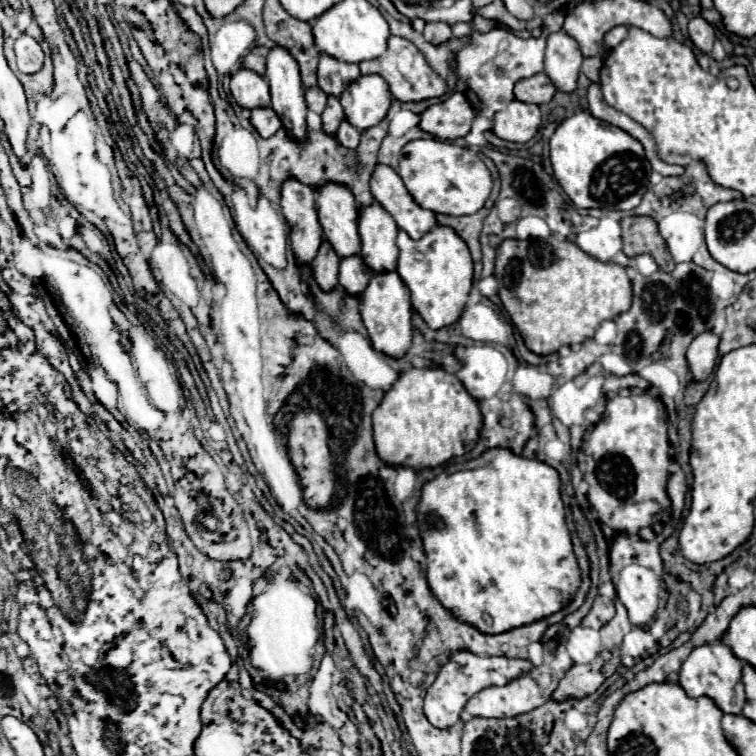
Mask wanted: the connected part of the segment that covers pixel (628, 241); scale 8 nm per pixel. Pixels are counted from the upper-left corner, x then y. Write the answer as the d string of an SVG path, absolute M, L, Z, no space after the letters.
M624 217L620 225L622 225L624 253L628 257L648 253L654 257L658 267L666 273L670 273L676 267L674 259L668 253L666 241L658 233L656 221L652 217Z

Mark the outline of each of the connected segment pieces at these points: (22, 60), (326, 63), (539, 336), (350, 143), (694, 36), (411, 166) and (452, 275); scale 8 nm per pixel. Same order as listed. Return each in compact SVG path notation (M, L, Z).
M22 35L16 39L14 53L20 73L36 73L44 65L44 53L40 49L40 43L30 35Z
M320 55L320 63L316 69L318 87L326 95L340 97L340 93L360 77L360 69L356 63L344 63L330 55Z
M556 237L546 239L506 239L496 253L494 277L498 281L498 297L508 311L512 323L520 331L526 347L536 355L556 353L562 345L582 343L594 337L602 321L614 319L616 315L630 309L632 285L626 269L616 263L602 263L584 253L576 243L560 241Z
M346 119L340 123L340 129L336 133L336 139L340 145L348 147L348 149L356 149L360 143L360 131L354 129Z
M702 17L690 19L688 35L690 35L690 41L694 43L694 47L698 47L702 53L712 51L712 45L714 45L716 37L714 37L714 27L708 21L704 21Z
M418 139L410 141L402 147L398 161L398 175L402 177L412 199L434 213L446 215L470 215L484 207L490 191L492 177L480 157L466 149L456 147L452 143L444 143L440 139Z
M440 225L418 241L410 239L408 233L400 231L396 245L400 249L396 273L408 287L412 307L418 311L418 315L426 321L430 329L442 329L456 323L462 315L472 287L474 267L468 245L456 235L456 231Z

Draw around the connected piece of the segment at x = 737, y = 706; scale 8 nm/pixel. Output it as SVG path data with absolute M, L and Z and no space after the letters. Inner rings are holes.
M722 641L706 643L690 653L690 657L680 667L680 687L688 697L710 697L722 713L742 713L746 703L742 685L742 661Z

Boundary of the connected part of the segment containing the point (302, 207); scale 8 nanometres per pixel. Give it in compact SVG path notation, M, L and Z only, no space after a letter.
M296 179L284 181L282 211L290 225L290 247L296 263L312 263L322 243L322 227L314 207L314 191Z

